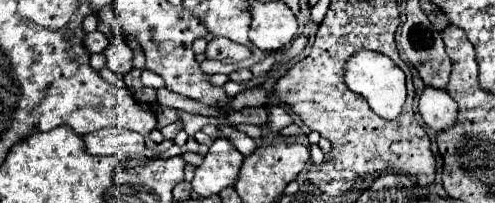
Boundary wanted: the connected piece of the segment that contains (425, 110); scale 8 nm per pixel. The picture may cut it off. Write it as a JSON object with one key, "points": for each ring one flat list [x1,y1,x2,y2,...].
{"points":[[424,88,418,110,424,122,438,134,456,126,458,120,458,104,446,90]]}

